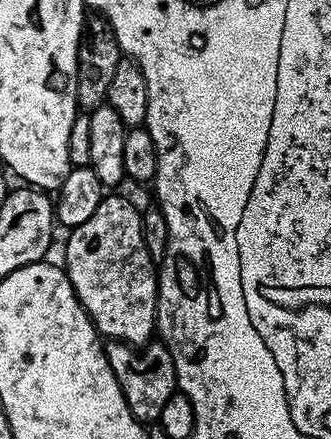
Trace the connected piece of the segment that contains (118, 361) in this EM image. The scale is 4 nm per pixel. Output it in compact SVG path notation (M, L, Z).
M107 340L104 348L108 363L120 383L120 391L132 415L143 423L157 422L160 411L164 411L164 406L168 404L168 399L176 391L178 383L172 355L165 345L150 343L139 351L135 346L126 345L122 341Z

